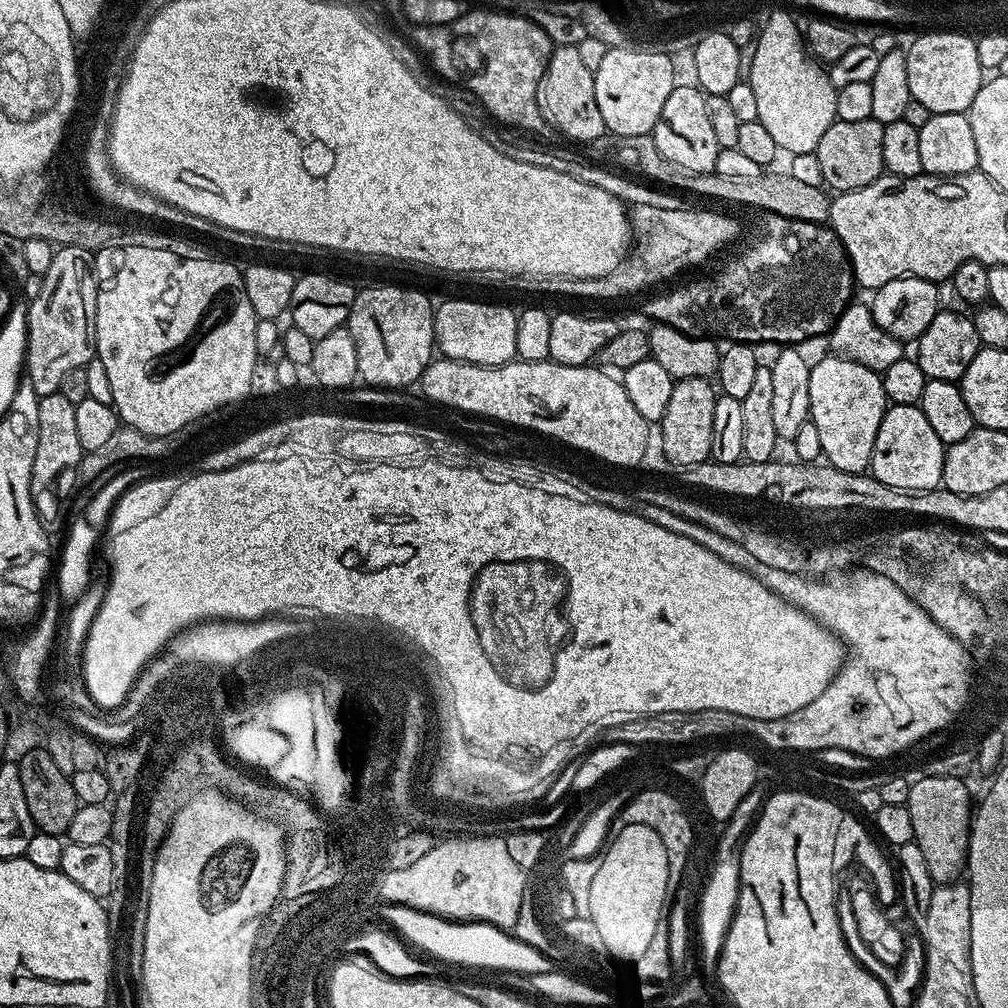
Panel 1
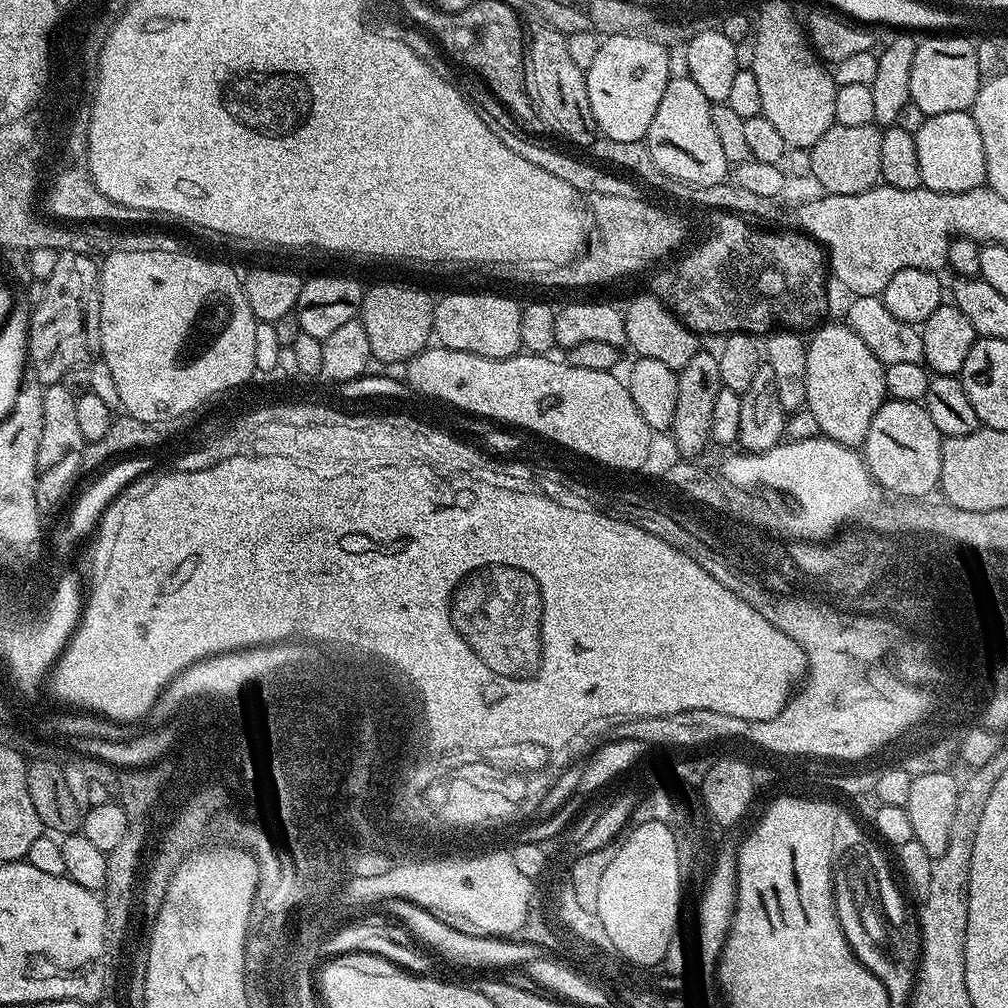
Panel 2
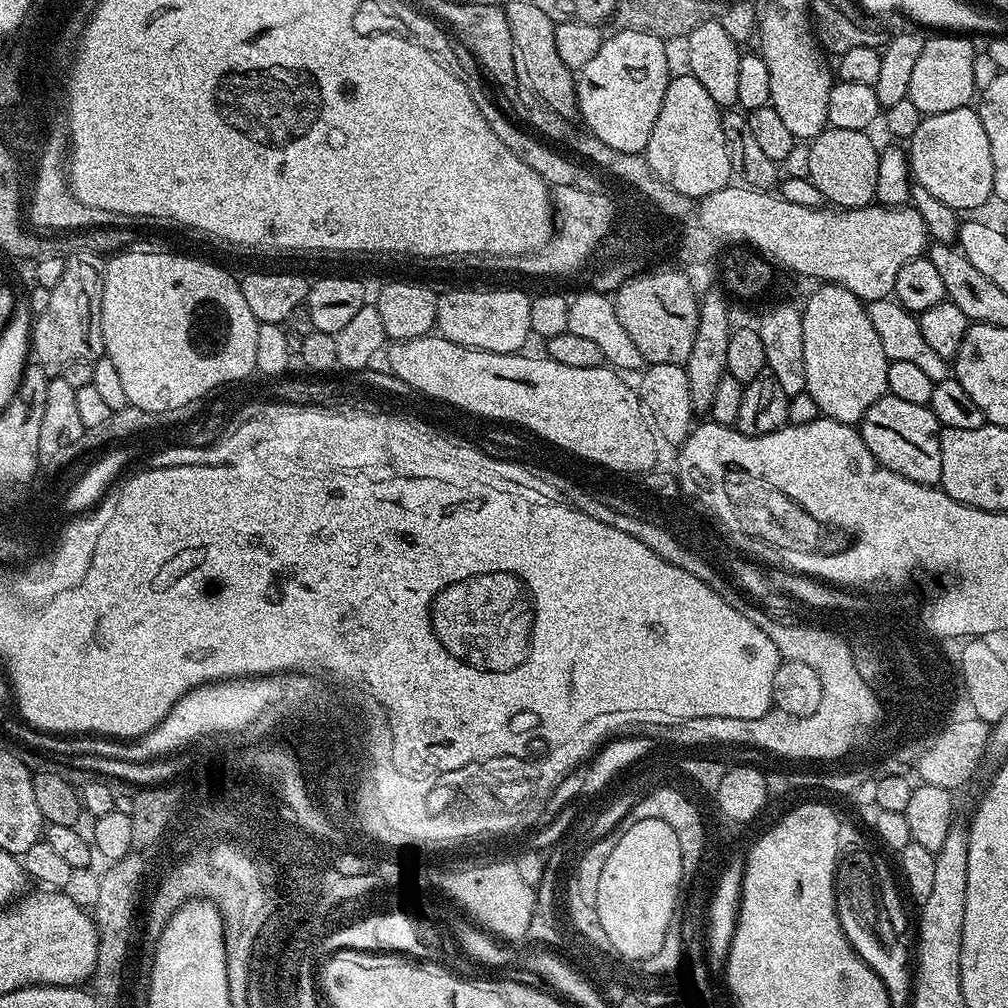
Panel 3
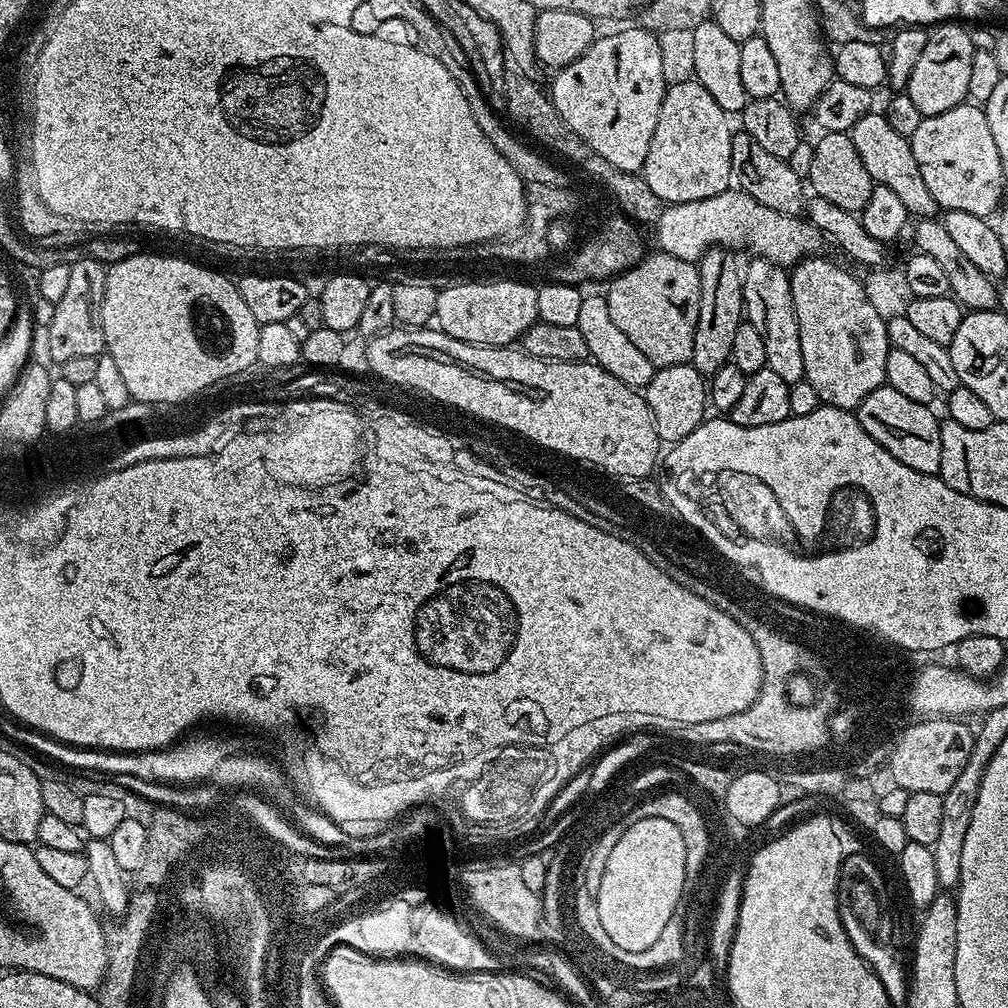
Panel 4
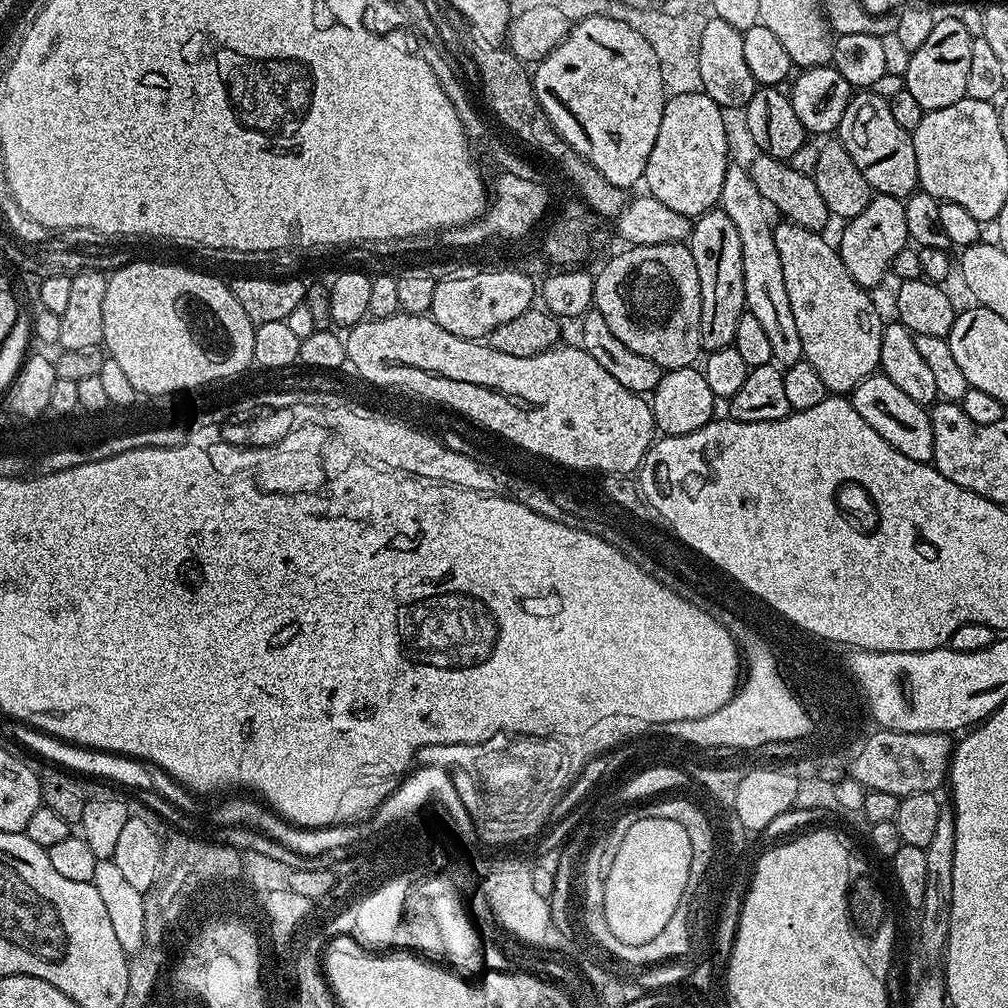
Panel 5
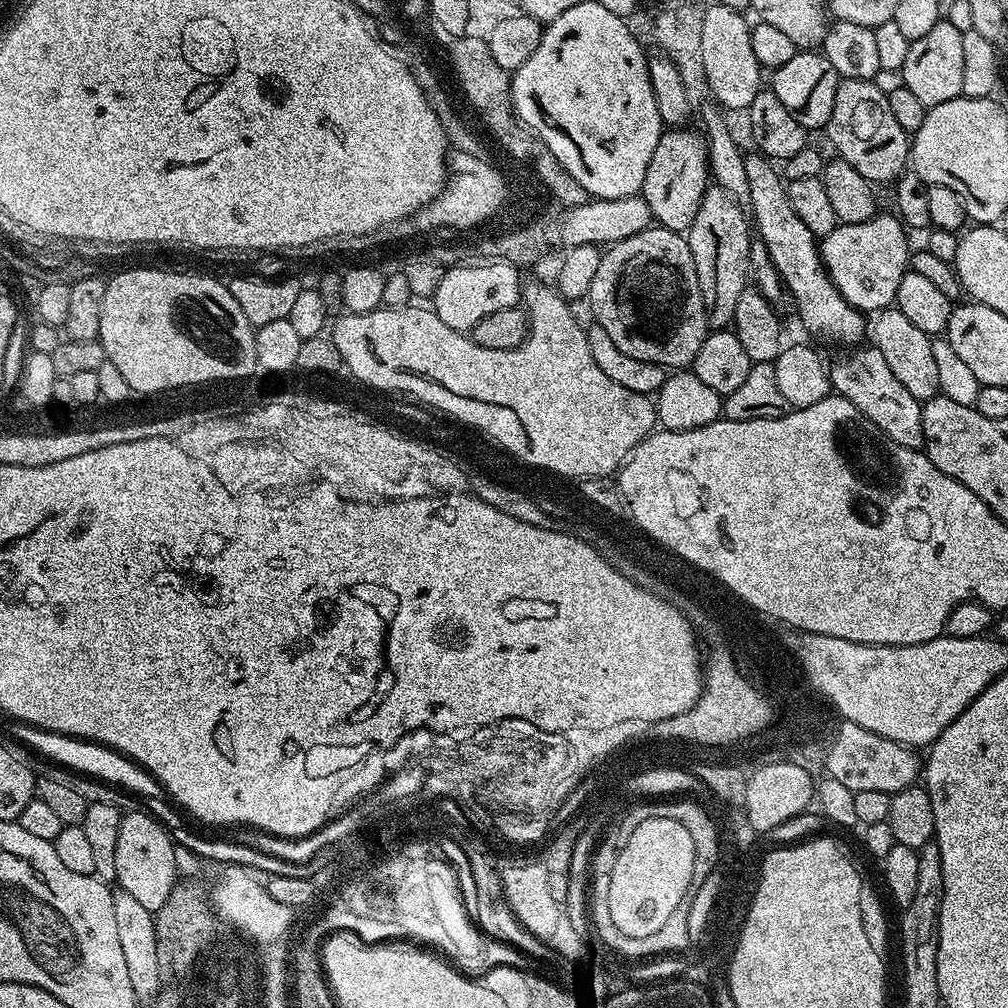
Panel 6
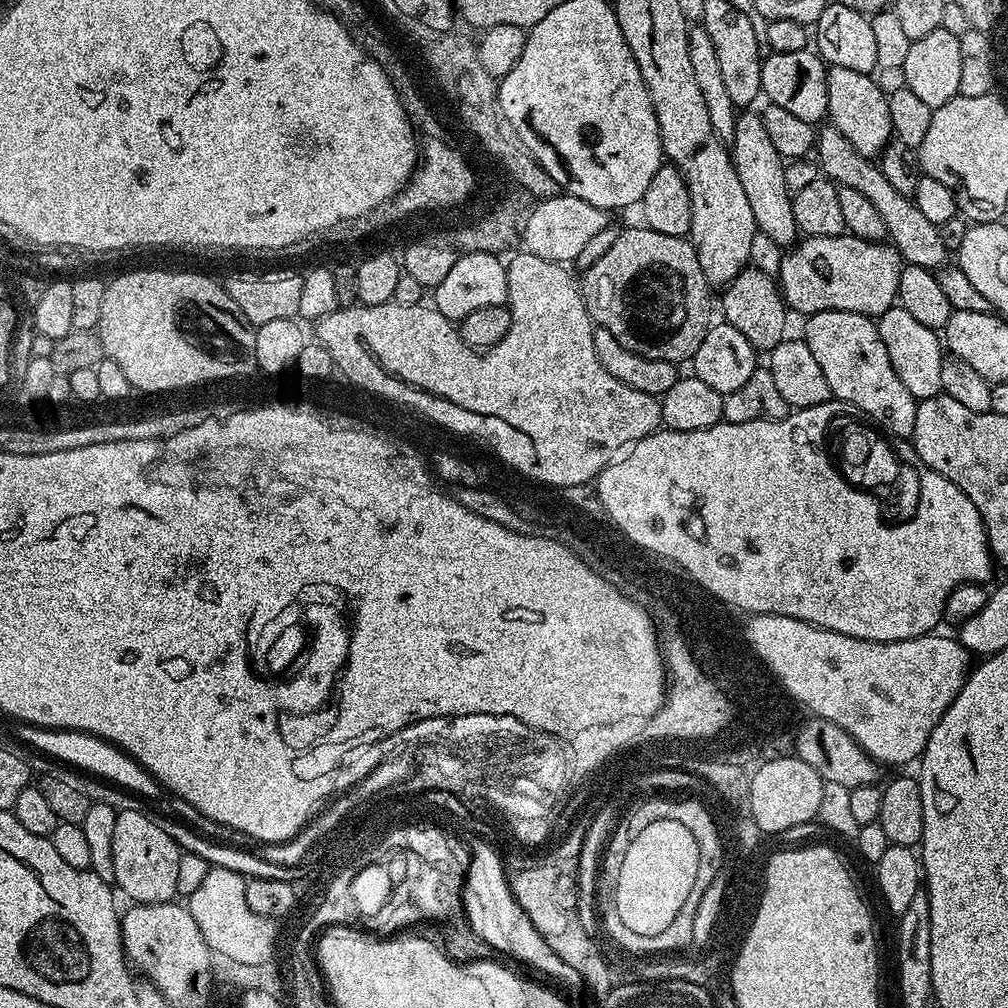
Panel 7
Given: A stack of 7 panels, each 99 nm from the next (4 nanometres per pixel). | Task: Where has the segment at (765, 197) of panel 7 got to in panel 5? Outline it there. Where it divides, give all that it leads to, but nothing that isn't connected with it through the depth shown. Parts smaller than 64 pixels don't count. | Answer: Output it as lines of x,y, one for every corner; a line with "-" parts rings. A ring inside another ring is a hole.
780,222
773,227
773,238
782,260
783,281
802,342
803,359
818,370
818,378
826,382
829,393
852,393
880,366
884,324
875,302
850,278
839,251
833,245
831,248
821,233

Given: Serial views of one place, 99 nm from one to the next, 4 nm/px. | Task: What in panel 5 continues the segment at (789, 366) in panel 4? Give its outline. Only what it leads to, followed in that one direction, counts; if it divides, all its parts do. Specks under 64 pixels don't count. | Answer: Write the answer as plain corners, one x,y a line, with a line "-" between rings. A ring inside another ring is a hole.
736,162
729,163
722,182
719,209
730,218
741,239
743,286
746,289
745,307
749,315
756,317
769,339
773,361
787,366
803,359
802,342
794,323
793,311
786,293
782,275
782,260
773,238
773,223
769,222
769,211
764,199
758,194
747,169

